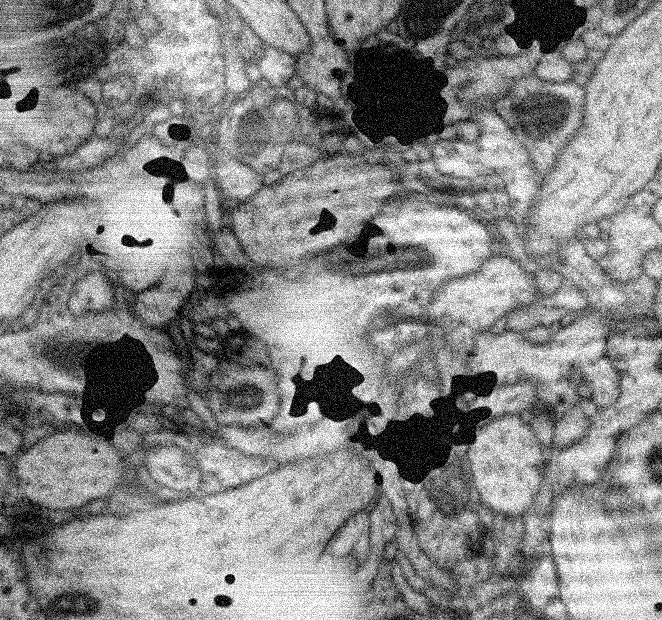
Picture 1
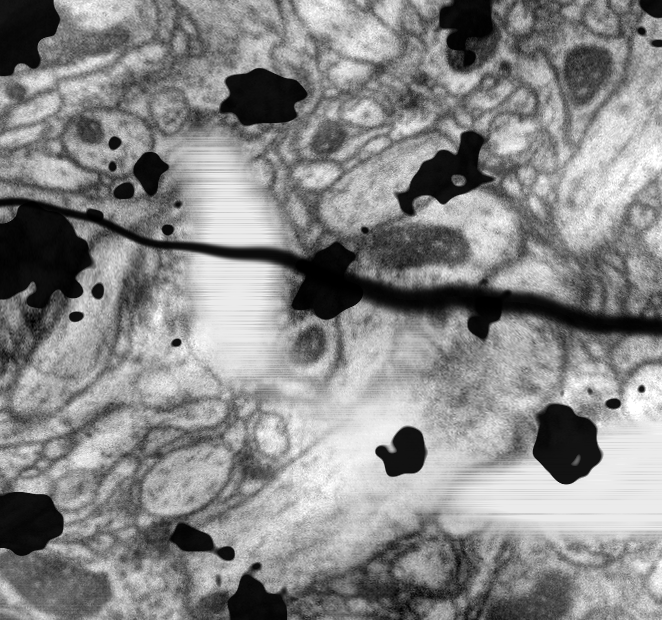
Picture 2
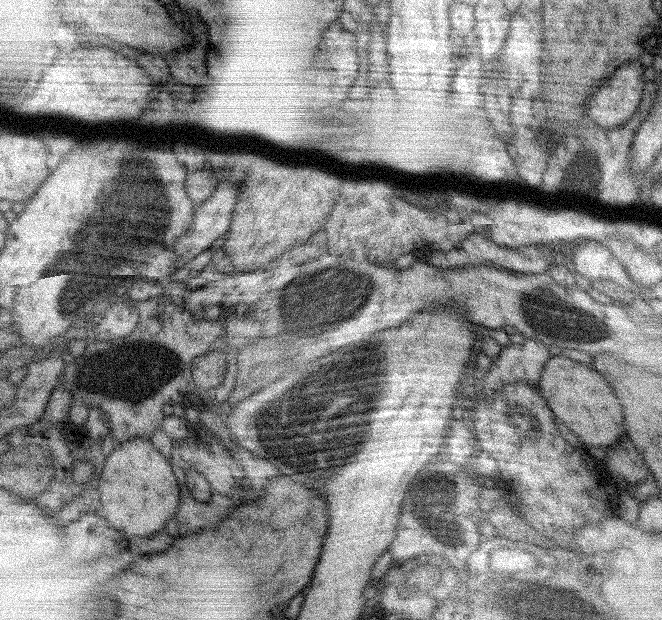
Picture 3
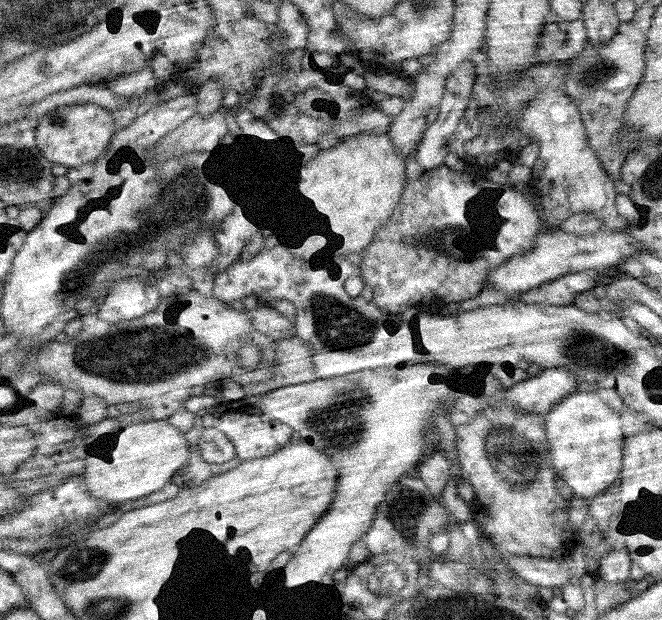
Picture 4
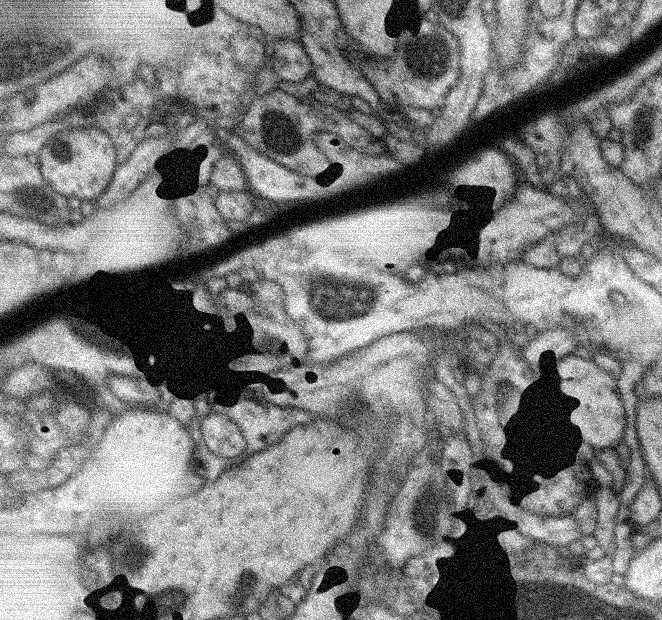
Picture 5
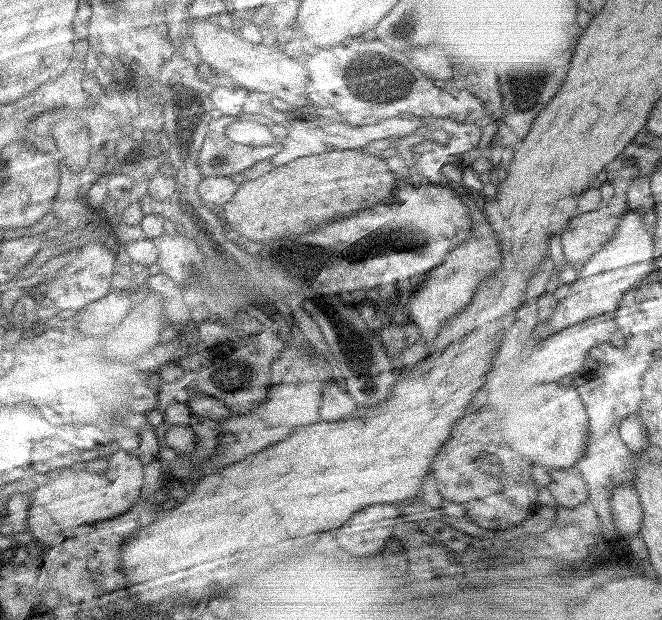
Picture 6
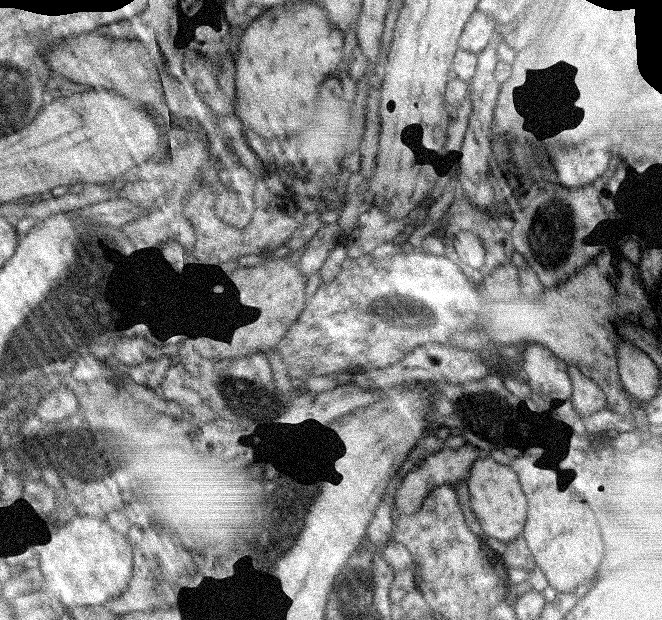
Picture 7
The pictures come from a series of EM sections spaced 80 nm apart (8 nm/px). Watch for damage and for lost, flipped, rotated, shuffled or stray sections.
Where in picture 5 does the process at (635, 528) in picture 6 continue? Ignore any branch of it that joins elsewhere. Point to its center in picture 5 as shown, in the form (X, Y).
(646, 505)

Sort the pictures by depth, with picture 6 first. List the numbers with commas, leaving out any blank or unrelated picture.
6, 2, 1, 5, 4, 3, 7

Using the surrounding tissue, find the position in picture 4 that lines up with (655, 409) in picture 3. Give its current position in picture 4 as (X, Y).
(654, 468)

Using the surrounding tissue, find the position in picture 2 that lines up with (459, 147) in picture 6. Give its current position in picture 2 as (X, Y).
(508, 148)

